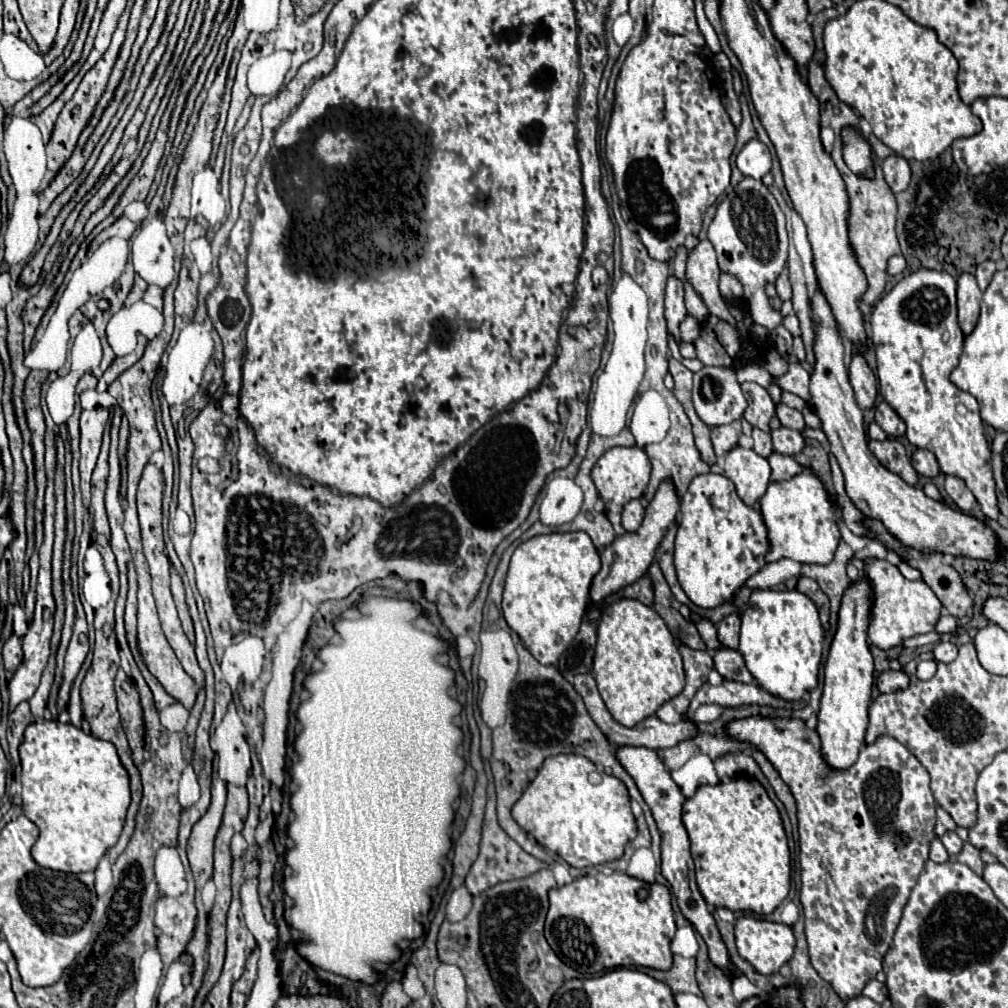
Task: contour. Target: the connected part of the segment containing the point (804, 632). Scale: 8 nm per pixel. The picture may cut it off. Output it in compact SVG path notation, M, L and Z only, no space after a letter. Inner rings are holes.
M754 590L748 608L742 612L742 632L738 652L760 688L768 694L800 702L806 692L816 688L824 644L824 628L818 610L798 590Z

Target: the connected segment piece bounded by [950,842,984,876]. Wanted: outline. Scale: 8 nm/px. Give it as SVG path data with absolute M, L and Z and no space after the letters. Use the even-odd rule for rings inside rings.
M964 844L962 852L950 856L952 862L962 862L962 864L968 864L978 876L982 876L982 870L984 870L984 862L980 860L980 850L978 848L972 848L972 844Z

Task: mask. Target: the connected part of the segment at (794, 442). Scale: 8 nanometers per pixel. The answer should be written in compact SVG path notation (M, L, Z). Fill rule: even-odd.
M780 426L778 430L772 430L772 444L778 454L794 456L804 448L804 438L798 430L790 430Z

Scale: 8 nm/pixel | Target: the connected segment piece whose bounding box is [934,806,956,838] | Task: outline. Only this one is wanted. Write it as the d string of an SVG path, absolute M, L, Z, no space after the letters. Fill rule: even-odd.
M940 806L936 808L936 826L934 826L934 834L940 838L944 832L948 830L956 830L956 824L952 820L952 816L948 816L946 810L942 810Z

